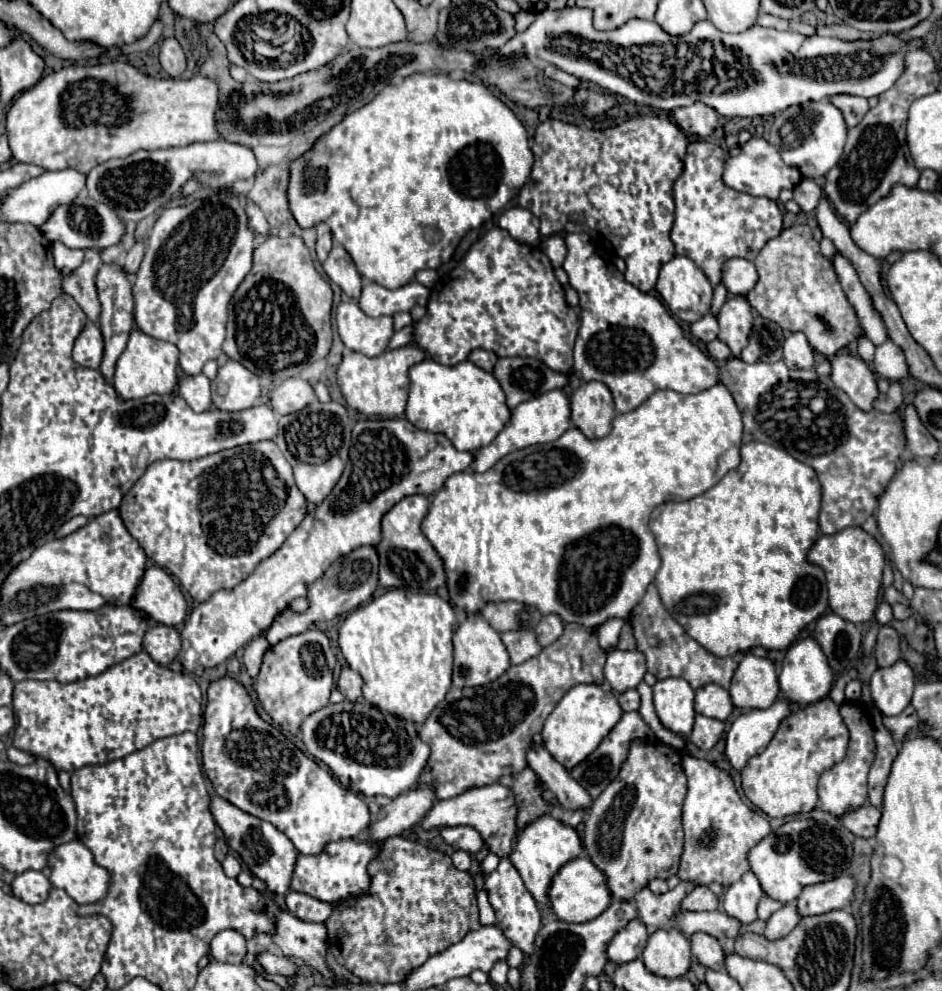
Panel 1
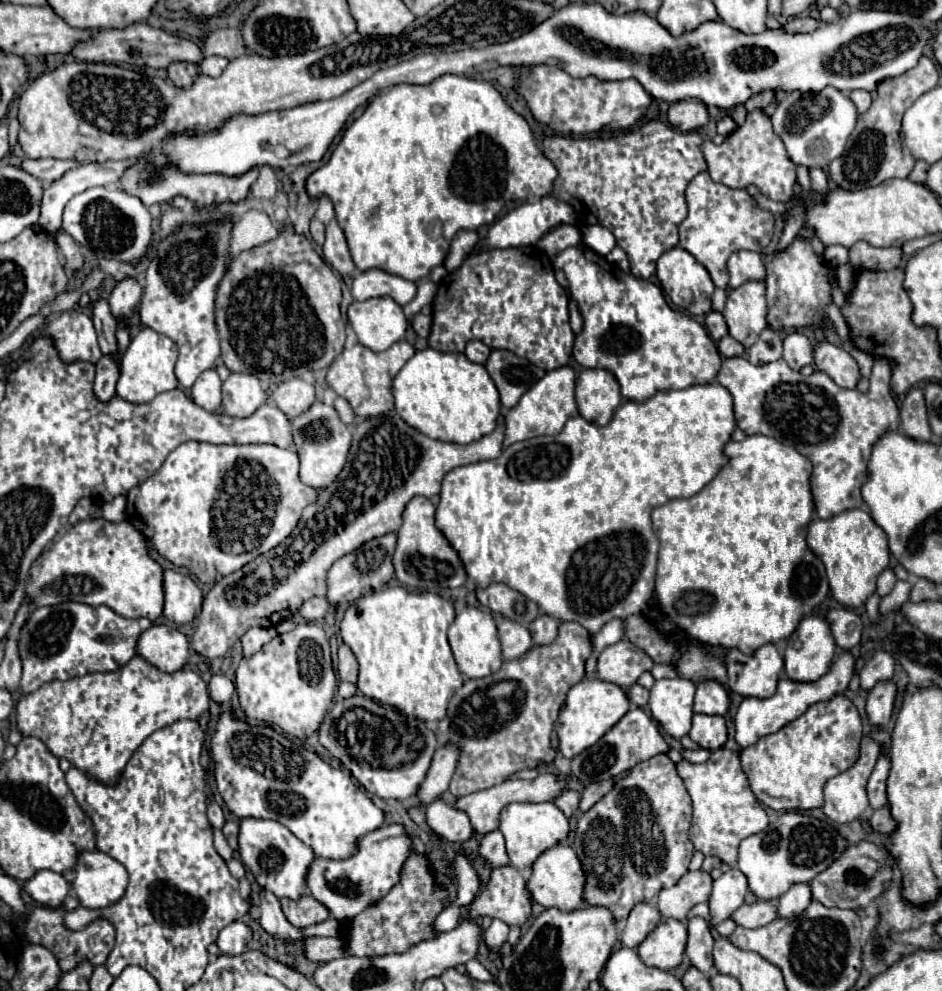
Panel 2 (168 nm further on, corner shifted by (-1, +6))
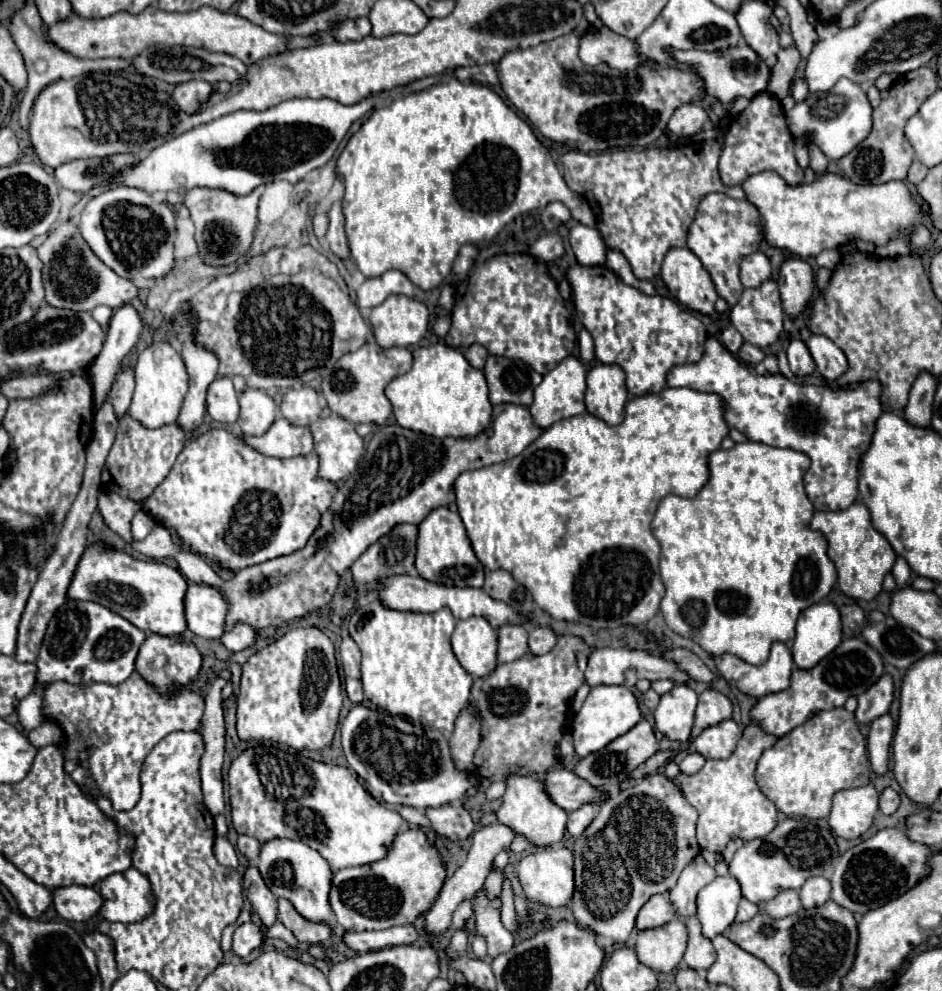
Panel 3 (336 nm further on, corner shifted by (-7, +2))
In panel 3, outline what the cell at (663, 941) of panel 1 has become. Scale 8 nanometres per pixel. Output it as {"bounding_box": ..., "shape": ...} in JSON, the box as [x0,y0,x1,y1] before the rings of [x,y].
{"bounding_box":[636,919,688,973],"shape":[[[674,919],[658,929],[640,931],[636,939],[636,955],[640,963],[658,973],[670,973],[678,967],[686,951],[688,931],[682,919]]]}

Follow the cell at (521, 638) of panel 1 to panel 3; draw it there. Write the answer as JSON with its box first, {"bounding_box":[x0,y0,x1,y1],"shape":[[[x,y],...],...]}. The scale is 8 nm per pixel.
{"bounding_box":[498,625,528,663],"shape":[[[524,625],[498,627],[498,663],[512,663],[528,653],[528,631]]]}

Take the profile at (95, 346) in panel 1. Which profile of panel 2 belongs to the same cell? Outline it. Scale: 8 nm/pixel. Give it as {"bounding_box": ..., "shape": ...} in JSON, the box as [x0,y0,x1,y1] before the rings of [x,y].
{"bounding_box":[42,309,102,363],"shape":[[[78,309],[64,311],[48,319],[42,333],[50,335],[54,349],[58,351],[58,357],[64,363],[70,361],[96,363],[102,357],[92,319]]]}

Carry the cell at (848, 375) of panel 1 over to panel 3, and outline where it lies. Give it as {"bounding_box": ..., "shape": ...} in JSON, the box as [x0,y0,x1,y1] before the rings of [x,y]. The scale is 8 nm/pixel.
{"bounding_box":[806,335,848,381],"shape":[[[812,335],[806,341],[806,345],[808,345],[810,355],[816,361],[816,367],[818,367],[818,371],[820,371],[820,375],[824,379],[836,381],[836,379],[840,379],[848,371],[846,355],[828,337]]]}

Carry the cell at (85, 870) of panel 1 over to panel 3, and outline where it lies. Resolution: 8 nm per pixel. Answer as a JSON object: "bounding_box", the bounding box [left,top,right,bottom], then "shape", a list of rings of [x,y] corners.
{"bounding_box":[98,867,152,923],"shape":[[[134,867],[102,879],[98,883],[98,893],[102,897],[100,917],[106,921],[134,923],[152,911],[150,883]]]}

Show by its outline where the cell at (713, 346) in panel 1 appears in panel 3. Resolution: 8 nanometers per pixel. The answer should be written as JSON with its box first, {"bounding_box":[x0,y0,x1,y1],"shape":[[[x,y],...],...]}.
{"bounding_box":[736,343,764,365],"shape":[[[744,343],[736,355],[748,365],[756,365],[756,363],[760,363],[764,359],[764,351],[758,349],[758,347],[752,347],[750,343]]]}

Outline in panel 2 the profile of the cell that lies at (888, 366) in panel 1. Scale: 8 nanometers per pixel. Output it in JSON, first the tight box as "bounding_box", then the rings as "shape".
{"bounding_box":[716,357,900,519],"shape":[[[730,357],[722,359],[716,383],[726,387],[734,397],[734,417],[738,429],[742,429],[746,435],[774,437],[776,441],[794,447],[798,453],[806,455],[812,461],[810,491],[814,499],[814,509],[820,519],[830,519],[846,509],[864,505],[860,487],[866,481],[866,463],[870,459],[872,445],[882,437],[882,433],[898,429],[900,413],[890,391],[891,375],[892,365],[888,359],[874,359],[870,389],[868,393],[860,393],[856,389],[838,387],[826,373],[820,371],[814,371],[810,377],[804,377],[798,371],[790,369],[784,359],[766,365],[752,365],[744,357]]]}

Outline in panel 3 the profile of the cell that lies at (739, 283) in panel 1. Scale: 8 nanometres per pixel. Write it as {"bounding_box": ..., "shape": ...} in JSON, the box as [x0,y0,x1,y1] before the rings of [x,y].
{"bounding_box":[740,251,772,289],"shape":[[[762,251],[746,255],[740,263],[740,281],[746,289],[748,287],[760,287],[760,283],[770,279],[770,273],[772,273],[770,261]]]}

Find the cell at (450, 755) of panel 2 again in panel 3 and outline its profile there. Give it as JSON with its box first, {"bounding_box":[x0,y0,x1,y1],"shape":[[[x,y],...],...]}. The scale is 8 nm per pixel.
{"bounding_box":[448,705,480,771],"shape":[[[470,705],[458,715],[456,729],[448,741],[456,771],[472,769],[472,757],[480,743],[480,723],[472,715],[472,711],[474,711],[474,705]]]}

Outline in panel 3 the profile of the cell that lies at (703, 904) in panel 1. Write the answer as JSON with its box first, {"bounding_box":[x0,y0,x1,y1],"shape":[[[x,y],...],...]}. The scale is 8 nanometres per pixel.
{"bounding_box":[670,855,716,917],"shape":[[[702,855],[696,857],[696,863],[692,867],[686,867],[676,883],[676,887],[670,891],[670,903],[674,905],[676,913],[680,917],[692,917],[696,915],[696,897],[702,887],[712,883],[716,877],[714,867],[706,865]]]}

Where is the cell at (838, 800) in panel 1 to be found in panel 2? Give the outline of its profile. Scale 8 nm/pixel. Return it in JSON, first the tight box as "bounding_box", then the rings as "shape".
{"bounding_box":[822,737,878,823],"shape":[[[864,737],[856,765],[826,783],[822,811],[828,819],[836,823],[852,823],[868,809],[866,783],[878,755],[878,745],[870,737]]]}

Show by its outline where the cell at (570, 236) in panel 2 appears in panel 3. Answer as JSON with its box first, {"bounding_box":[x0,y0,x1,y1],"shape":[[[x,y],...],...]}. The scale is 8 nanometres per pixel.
{"bounding_box":[568,223,606,265],"shape":[[[576,223],[570,229],[568,241],[580,265],[600,265],[606,261],[606,245],[598,229]]]}

